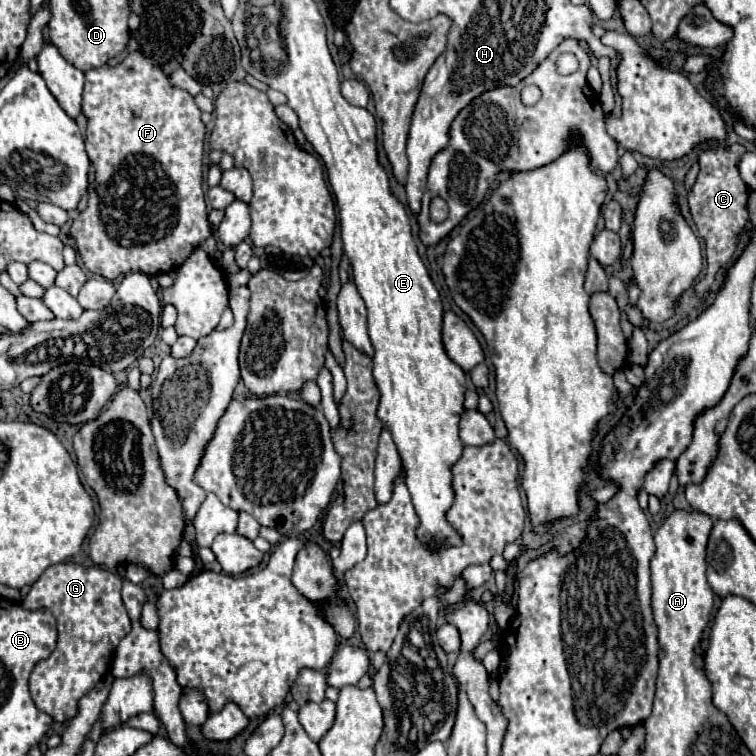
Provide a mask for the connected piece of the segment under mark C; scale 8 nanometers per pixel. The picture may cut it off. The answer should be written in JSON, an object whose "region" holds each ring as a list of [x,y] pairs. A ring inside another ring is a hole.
{"region":[[[730,144],[720,150],[706,150],[700,154],[700,174],[694,184],[694,188],[688,192],[688,202],[690,202],[690,212],[692,218],[698,226],[700,236],[706,242],[706,274],[694,284],[694,292],[698,298],[704,298],[708,288],[712,286],[718,270],[726,264],[736,254],[738,240],[742,230],[750,222],[750,212],[748,212],[748,186],[744,184],[738,162],[748,150],[742,144]]]}

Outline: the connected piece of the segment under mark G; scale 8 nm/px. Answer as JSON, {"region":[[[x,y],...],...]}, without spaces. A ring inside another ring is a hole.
{"region":[[[74,562],[50,566],[22,600],[26,610],[46,608],[58,622],[58,644],[50,658],[30,674],[34,704],[56,722],[66,722],[78,712],[78,700],[112,668],[118,642],[130,632],[132,622],[122,602],[122,578],[100,566],[85,568]],[[106,586],[106,590],[104,590]]]}

